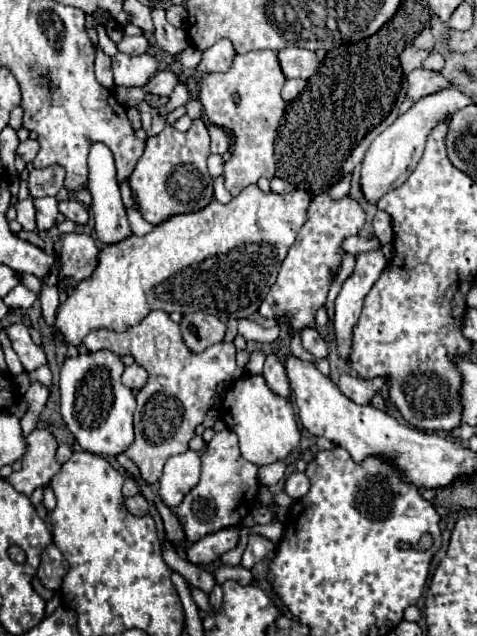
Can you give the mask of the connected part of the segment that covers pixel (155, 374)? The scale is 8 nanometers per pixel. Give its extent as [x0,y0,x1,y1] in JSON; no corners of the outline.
[82,309,244,485]

